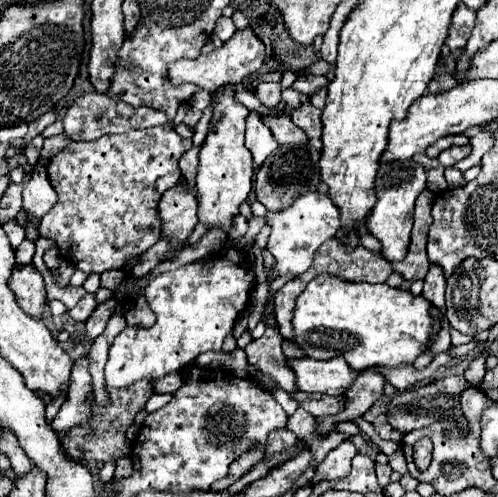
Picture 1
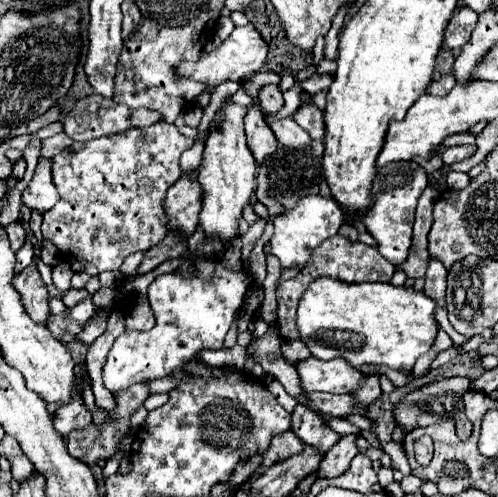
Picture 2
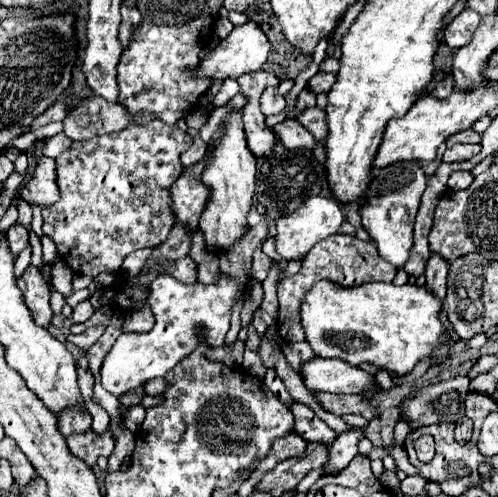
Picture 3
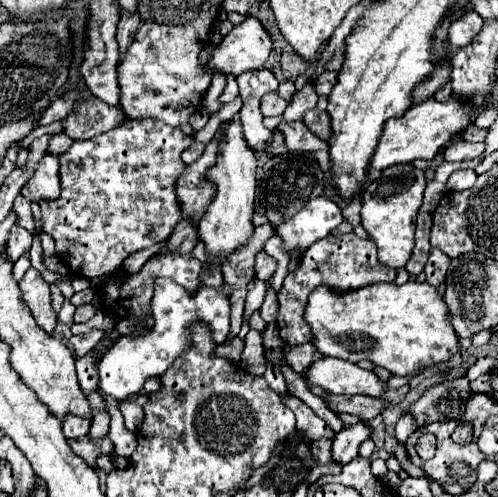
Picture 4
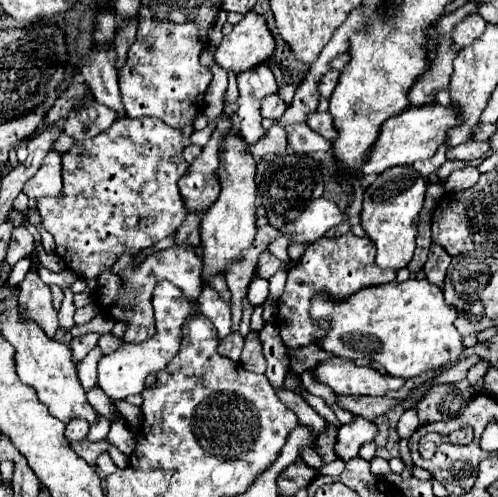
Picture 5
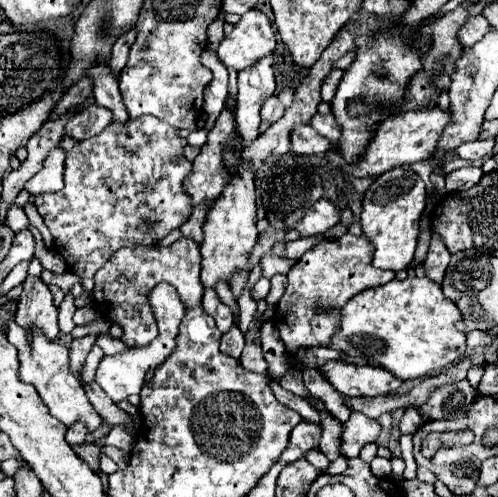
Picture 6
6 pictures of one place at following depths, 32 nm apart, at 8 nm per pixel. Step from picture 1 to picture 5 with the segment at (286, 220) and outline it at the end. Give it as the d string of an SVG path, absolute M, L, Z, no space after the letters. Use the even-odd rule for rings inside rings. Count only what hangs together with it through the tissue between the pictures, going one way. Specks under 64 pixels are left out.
M314 200L312 204L308 204L308 208L302 212L302 216L296 218L296 222L286 224L282 228L284 234L292 234L296 242L316 242L318 238L322 238L330 228L338 226L344 220L340 208L326 200Z

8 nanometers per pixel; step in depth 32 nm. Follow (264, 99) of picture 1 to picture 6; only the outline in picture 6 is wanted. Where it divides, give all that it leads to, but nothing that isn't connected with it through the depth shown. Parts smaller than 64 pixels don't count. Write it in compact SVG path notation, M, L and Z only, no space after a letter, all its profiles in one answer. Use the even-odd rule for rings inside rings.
M270 96L270 98L264 102L264 106L262 106L262 120L268 122L268 124L274 124L274 122L278 122L282 116L284 116L284 108L282 108L280 100L278 100L276 96Z

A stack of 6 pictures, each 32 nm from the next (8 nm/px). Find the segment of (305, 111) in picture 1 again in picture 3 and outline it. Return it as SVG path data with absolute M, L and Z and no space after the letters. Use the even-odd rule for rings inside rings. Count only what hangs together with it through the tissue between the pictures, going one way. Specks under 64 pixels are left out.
M308 108L308 112L304 112L304 116L300 116L300 122L308 128L308 132L312 132L312 136L316 136L316 140L324 142L328 136L328 122L326 122L326 112L320 108Z

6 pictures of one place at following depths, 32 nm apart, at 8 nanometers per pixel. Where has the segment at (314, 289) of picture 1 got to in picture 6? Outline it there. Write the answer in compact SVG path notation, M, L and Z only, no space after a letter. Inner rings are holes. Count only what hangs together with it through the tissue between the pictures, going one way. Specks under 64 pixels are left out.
M422 276L422 278L406 278L364 290L356 294L344 308L342 308L342 324L338 336L332 338L330 348L342 350L350 356L362 356L366 360L374 360L376 364L388 368L396 378L400 380L420 380L432 374L438 374L446 370L456 360L464 358L466 354L466 334L460 332L454 322L460 322L462 314L452 304L452 300L446 300L442 288L438 282Z

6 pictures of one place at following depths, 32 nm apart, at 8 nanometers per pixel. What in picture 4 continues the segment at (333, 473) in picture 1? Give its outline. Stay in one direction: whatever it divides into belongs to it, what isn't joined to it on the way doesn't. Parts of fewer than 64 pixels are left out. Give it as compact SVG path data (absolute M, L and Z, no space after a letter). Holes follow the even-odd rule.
M358 422L352 426L344 426L336 436L334 436L334 444L332 444L332 456L334 462L340 464L348 464L348 460L358 456L358 448L364 440L370 440L372 428L368 426L368 422Z

